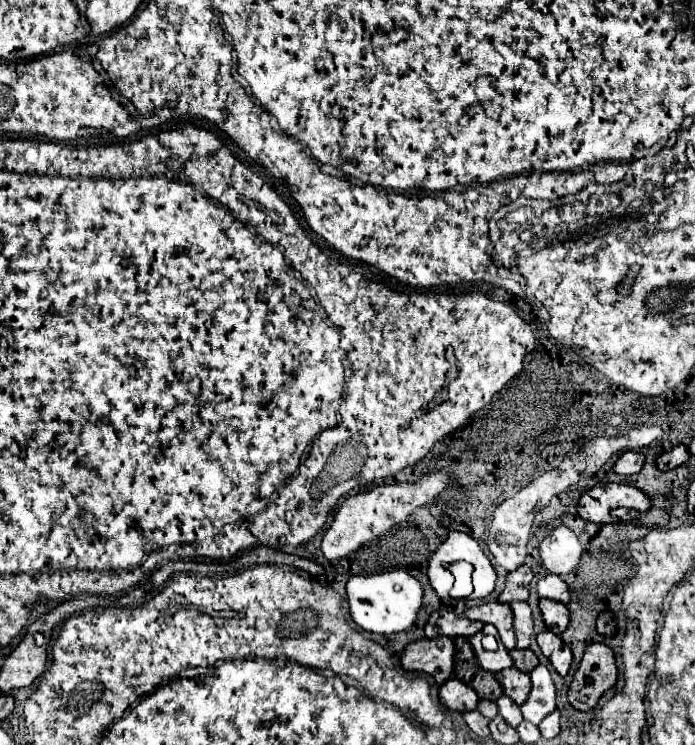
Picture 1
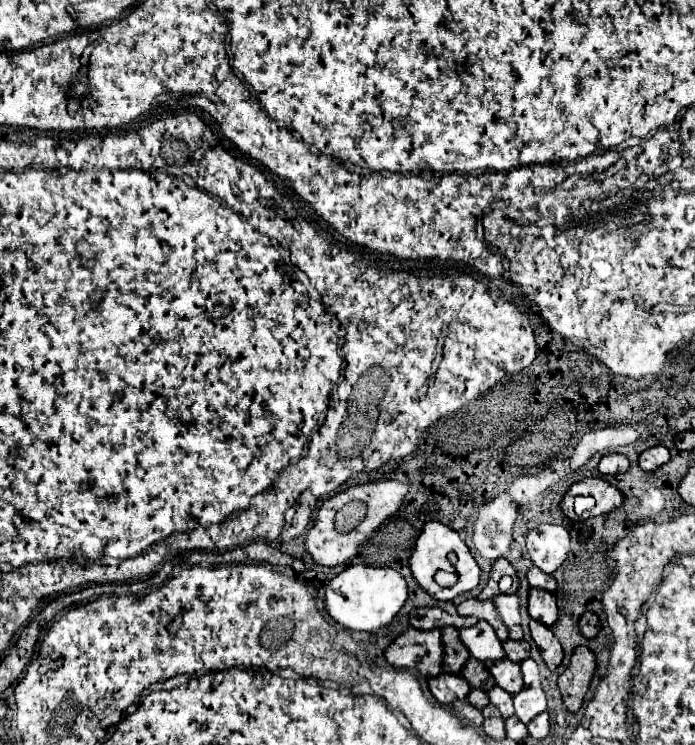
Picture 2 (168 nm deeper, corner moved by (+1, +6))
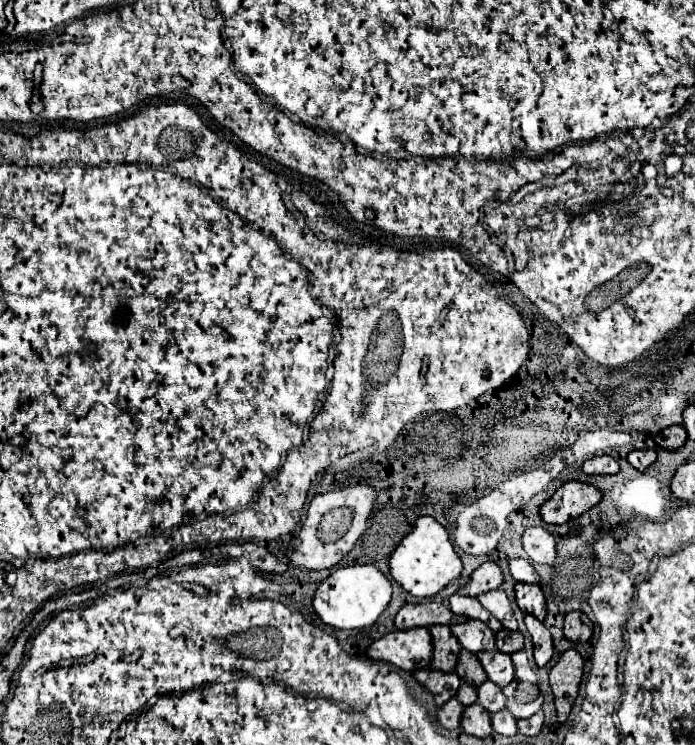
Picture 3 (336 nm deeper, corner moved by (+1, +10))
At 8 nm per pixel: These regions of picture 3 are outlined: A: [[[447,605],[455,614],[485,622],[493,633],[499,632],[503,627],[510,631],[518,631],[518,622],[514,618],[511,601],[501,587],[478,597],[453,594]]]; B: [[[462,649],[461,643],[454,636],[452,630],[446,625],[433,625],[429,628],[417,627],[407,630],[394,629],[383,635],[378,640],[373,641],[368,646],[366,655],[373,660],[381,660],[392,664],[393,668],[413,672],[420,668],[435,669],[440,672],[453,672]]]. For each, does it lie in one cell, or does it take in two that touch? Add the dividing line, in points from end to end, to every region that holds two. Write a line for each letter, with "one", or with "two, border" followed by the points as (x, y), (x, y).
A: two, border (477, 597), (476, 599), (504, 626)
B: two, border (428, 628), (432, 638), (431, 666)

